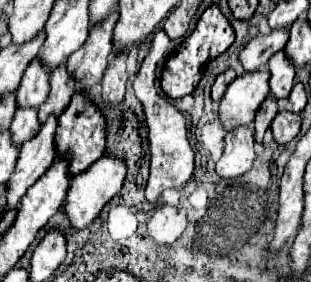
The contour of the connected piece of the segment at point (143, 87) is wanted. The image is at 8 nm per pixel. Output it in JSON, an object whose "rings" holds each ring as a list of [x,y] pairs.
{"rings":[[[158,30],[152,38],[152,46],[150,46],[146,58],[142,60],[136,80],[134,80],[136,98],[142,102],[144,114],[146,114],[148,142],[150,142],[150,154],[152,154],[150,178],[148,178],[148,186],[146,186],[148,202],[156,202],[166,188],[182,188],[190,180],[192,170],[194,170],[194,152],[192,152],[188,136],[186,136],[184,114],[178,112],[166,98],[162,98],[156,88],[156,64],[166,56],[168,46],[170,46],[170,40],[166,38],[166,34],[162,30]]]}

